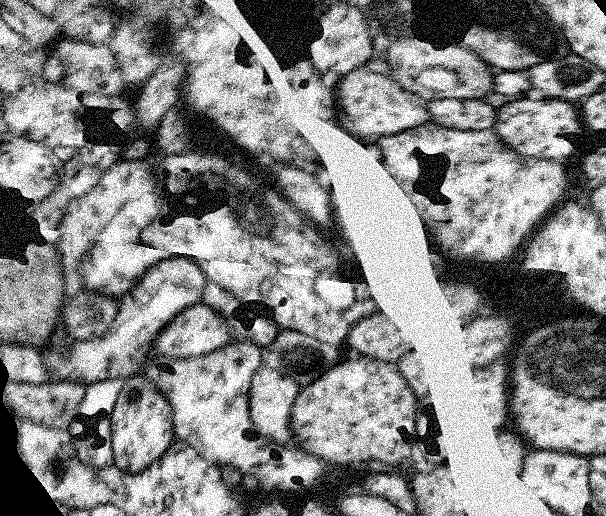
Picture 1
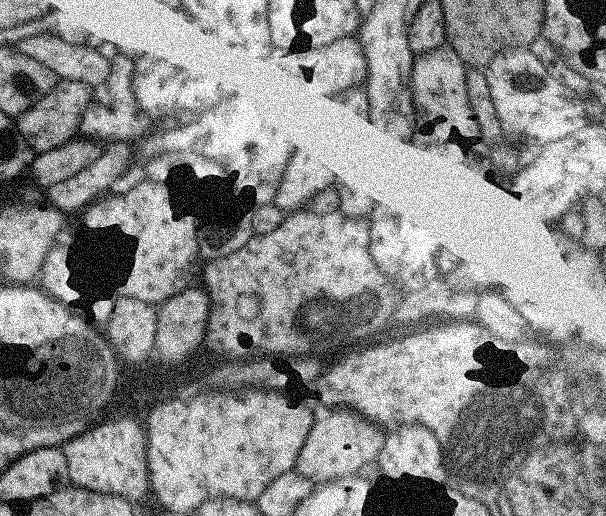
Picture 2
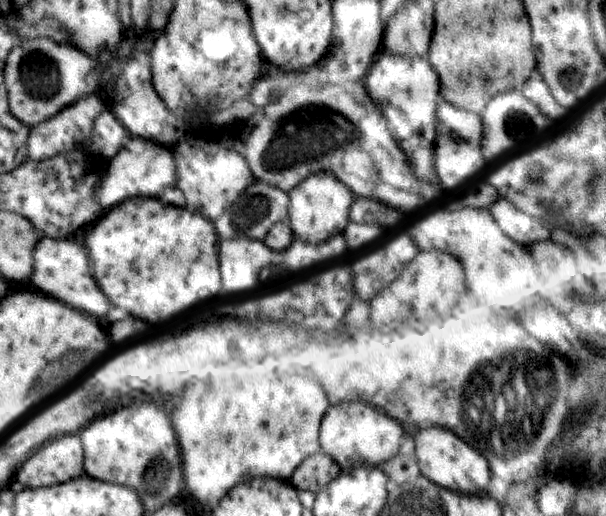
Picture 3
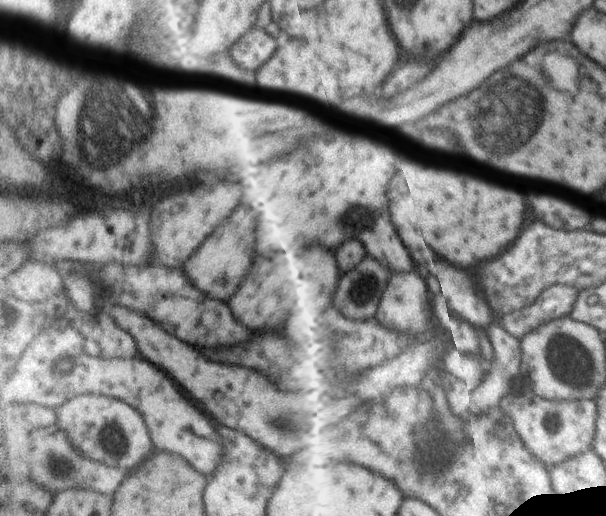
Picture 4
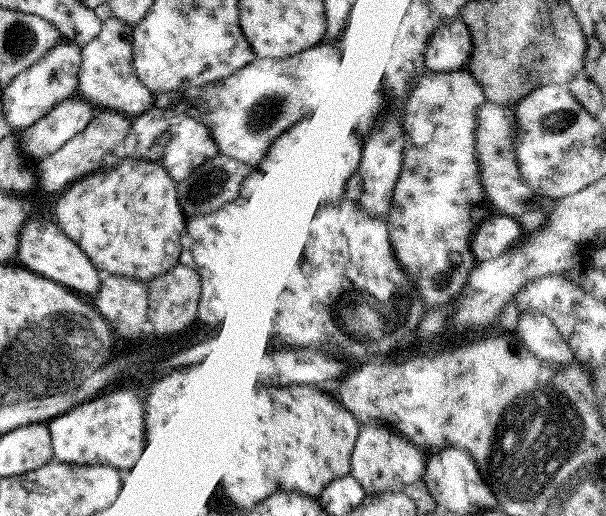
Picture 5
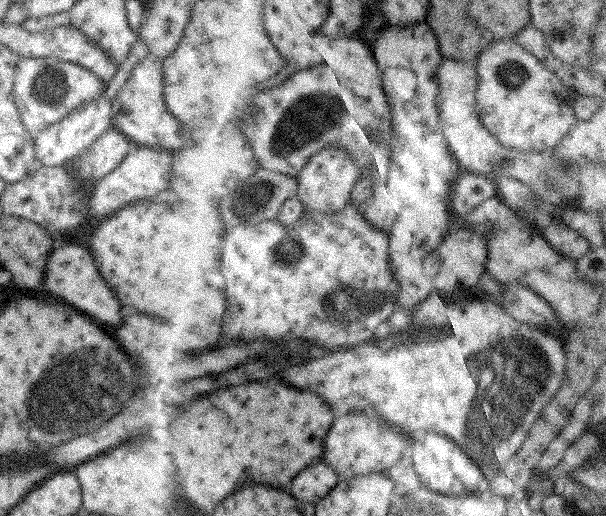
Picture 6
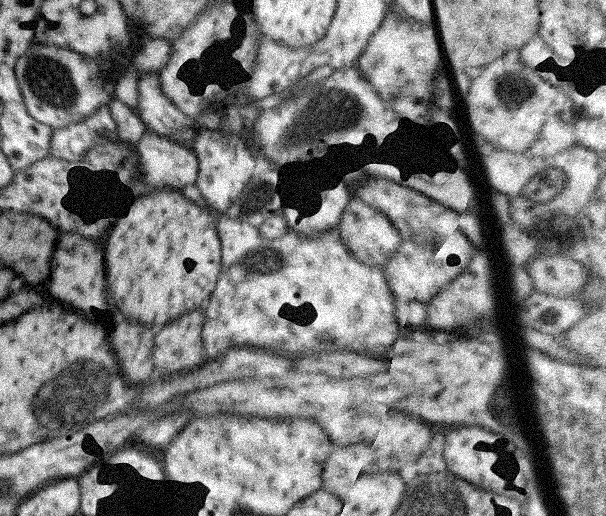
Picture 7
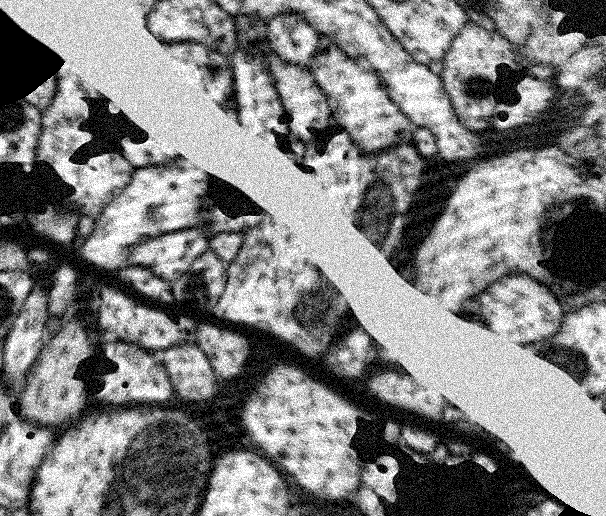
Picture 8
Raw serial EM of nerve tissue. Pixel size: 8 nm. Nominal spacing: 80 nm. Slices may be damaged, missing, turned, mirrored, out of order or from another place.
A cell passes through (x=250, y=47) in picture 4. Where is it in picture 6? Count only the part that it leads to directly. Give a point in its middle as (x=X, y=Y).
(x=314, y=485)

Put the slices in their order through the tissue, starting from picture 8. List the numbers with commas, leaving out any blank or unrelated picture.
8, 1, 2, 5, 6, 3, 7, 4

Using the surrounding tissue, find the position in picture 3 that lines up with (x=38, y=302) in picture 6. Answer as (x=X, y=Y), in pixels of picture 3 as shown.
(x=31, y=295)

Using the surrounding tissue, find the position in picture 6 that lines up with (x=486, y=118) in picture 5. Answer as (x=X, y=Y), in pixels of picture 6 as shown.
(x=450, y=78)

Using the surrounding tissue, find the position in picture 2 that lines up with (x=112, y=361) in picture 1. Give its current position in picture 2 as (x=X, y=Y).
(x=382, y=24)

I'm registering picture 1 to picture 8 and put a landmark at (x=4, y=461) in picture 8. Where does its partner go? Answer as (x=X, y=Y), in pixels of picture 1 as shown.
(x=548, y=486)

